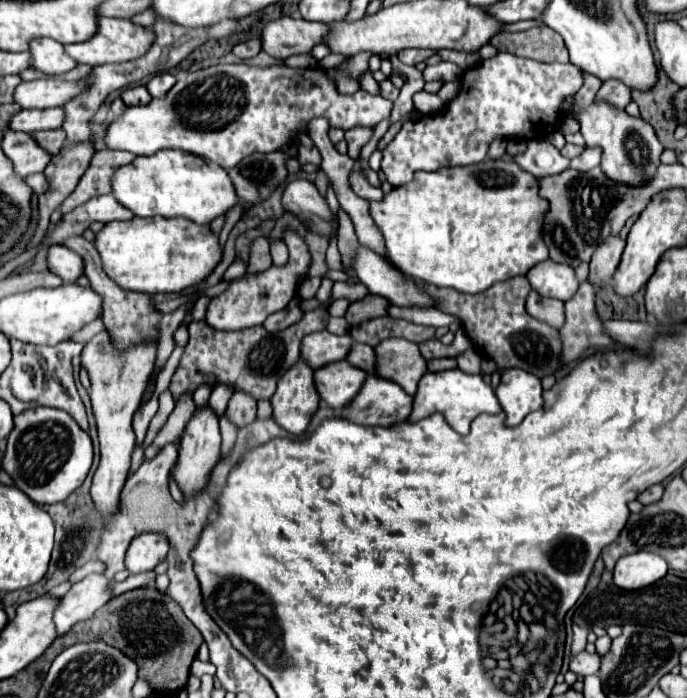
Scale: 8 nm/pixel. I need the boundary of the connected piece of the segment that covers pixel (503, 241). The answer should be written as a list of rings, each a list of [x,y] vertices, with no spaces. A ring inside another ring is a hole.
[[[484,159],[482,163],[476,163],[476,165],[466,165],[466,167],[454,167],[454,169],[438,169],[438,171],[416,171],[416,177],[402,185],[402,187],[396,187],[392,189],[388,195],[384,195],[382,201],[378,203],[370,203],[370,213],[372,213],[372,219],[376,221],[376,225],[380,227],[380,231],[384,233],[384,241],[386,241],[386,249],[388,249],[388,255],[392,259],[392,263],[402,271],[406,273],[408,277],[420,277],[424,279],[426,283],[430,285],[436,285],[436,287],[452,287],[460,293],[480,293],[480,291],[486,291],[488,287],[492,287],[494,283],[500,283],[500,281],[506,281],[510,277],[516,277],[516,275],[526,275],[526,271],[530,267],[534,267],[536,263],[548,259],[548,247],[542,243],[542,221],[544,221],[544,215],[548,213],[548,201],[544,197],[540,197],[540,185],[538,185],[538,179],[524,171],[520,165],[516,165],[514,161],[492,161],[492,159]]]

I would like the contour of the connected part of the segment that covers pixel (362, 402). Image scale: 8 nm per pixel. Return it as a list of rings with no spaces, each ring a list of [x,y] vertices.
[[[368,375],[360,395],[340,411],[342,419],[352,419],[354,423],[378,427],[396,425],[408,419],[412,411],[412,397],[404,393],[396,383]]]

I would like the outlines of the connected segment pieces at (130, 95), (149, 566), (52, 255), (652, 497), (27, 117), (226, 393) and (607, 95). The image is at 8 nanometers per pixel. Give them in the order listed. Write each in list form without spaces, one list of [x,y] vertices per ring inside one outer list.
[[[138,85],[138,87],[130,87],[126,91],[122,91],[122,101],[130,107],[130,105],[144,105],[148,103],[152,97],[150,93],[146,91],[144,85]]]
[[[142,533],[130,543],[126,553],[126,567],[130,573],[144,573],[152,571],[160,561],[166,559],[168,553],[168,539],[164,535]]]
[[[52,245],[48,251],[48,269],[62,277],[64,283],[74,283],[84,273],[84,261],[64,245]]]
[[[654,485],[654,487],[646,489],[646,491],[638,497],[638,501],[640,501],[640,503],[644,503],[644,505],[650,505],[650,503],[660,501],[662,493],[664,493],[664,485]]]
[[[24,109],[20,111],[12,121],[12,131],[24,131],[34,133],[42,129],[60,129],[60,123],[64,123],[64,109]]]
[[[218,385],[212,395],[210,395],[210,401],[208,401],[208,407],[212,407],[212,411],[216,411],[216,415],[224,415],[226,411],[226,405],[228,405],[228,399],[232,397],[232,389],[226,387],[226,385]]]
[[[604,81],[596,93],[596,99],[608,101],[610,105],[624,109],[630,103],[630,89],[622,81]]]

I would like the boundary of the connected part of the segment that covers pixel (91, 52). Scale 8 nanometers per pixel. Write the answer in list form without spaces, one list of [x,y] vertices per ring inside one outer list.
[[[100,17],[100,21],[98,21],[98,33],[92,39],[88,39],[84,43],[66,45],[64,49],[78,63],[86,63],[86,65],[96,67],[96,65],[104,65],[104,63],[122,63],[122,61],[138,59],[140,55],[144,55],[148,51],[150,45],[152,45],[152,31],[148,31],[148,27],[136,25],[130,19]]]

